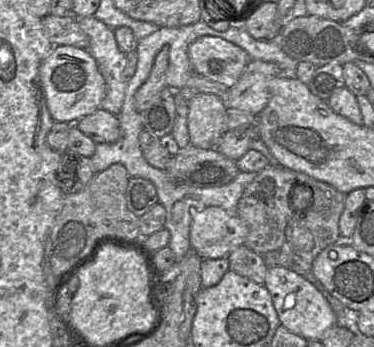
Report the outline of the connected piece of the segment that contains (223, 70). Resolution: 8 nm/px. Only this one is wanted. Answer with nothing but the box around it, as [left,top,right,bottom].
[188,36,250,88]

